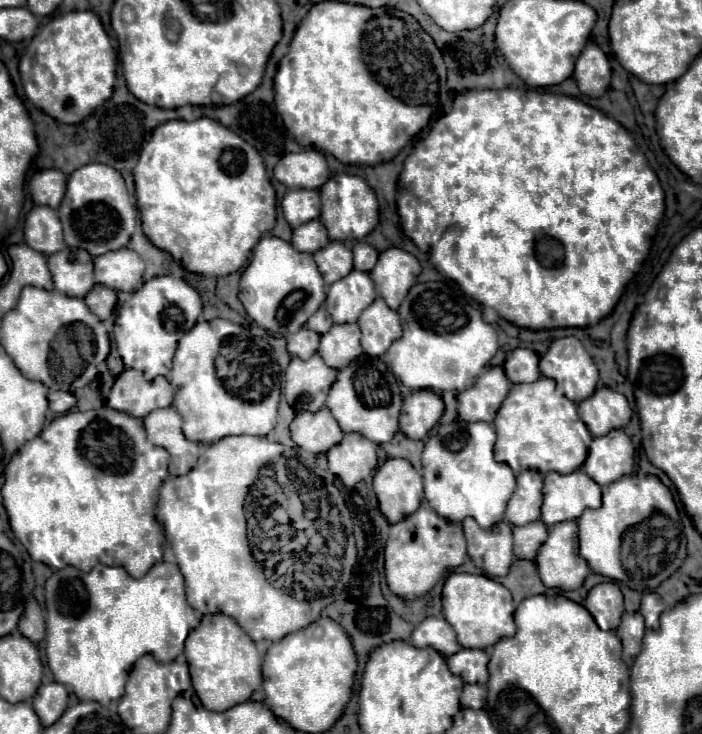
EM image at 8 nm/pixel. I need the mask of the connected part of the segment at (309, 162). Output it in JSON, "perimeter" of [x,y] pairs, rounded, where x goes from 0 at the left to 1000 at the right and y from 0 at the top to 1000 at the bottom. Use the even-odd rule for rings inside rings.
{"perimeter":[[[433,204],[425,210],[407,210],[390,226],[390,243],[407,256],[456,256],[467,243],[467,223],[459,207]]]}

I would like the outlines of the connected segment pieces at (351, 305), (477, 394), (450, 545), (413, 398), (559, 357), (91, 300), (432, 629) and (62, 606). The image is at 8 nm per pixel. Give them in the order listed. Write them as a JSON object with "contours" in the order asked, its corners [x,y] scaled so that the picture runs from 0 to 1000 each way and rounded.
{"contours":[[[[501,368],[493,379],[476,384],[467,392],[464,420],[479,441],[507,439],[513,425],[530,414],[536,406],[536,392],[521,371]]],[[[715,499],[692,501],[670,529],[664,529],[652,537],[652,567],[655,567],[655,572],[661,572],[661,575],[684,575],[684,572],[687,575],[701,575],[712,550],[715,550],[715,545],[724,537],[726,526],[729,523],[724,523],[724,515],[718,512]]],[[[601,687],[587,703],[556,717],[547,749],[547,777],[556,804],[573,817],[590,817],[618,801],[618,796],[664,760],[664,736],[655,714],[644,714]]],[[[590,531],[575,542],[570,589],[584,599],[604,599],[632,561],[630,542],[615,531]]],[[[818,458],[792,460],[769,488],[769,510],[792,518],[792,526],[815,548],[835,545],[852,520],[852,501],[829,466]]],[[[137,387],[131,392],[131,398],[125,398],[125,403],[120,406],[120,411],[131,422],[131,428],[137,428],[142,436],[151,436],[162,425],[165,398],[157,395],[157,392],[151,392],[151,390],[145,390],[145,387]]],[[[613,839],[613,842],[601,845],[590,856],[584,875],[593,883],[618,883],[630,894],[644,894],[652,886],[658,886],[658,880],[650,872],[647,856],[630,839]]],[[[236,766],[219,768],[202,787],[188,787],[177,774],[157,774],[145,768],[137,768],[125,782],[94,771],[66,790],[66,834],[66,891],[80,929],[103,935],[114,954],[142,954],[142,959],[168,954],[177,946],[182,916],[199,894],[217,888],[222,899],[245,902],[262,888],[268,861],[285,850],[279,831],[265,820],[262,787],[254,771]]]]}

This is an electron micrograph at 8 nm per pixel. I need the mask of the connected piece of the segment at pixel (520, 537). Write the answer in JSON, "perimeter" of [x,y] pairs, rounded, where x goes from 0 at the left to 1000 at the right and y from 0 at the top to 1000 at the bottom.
{"perimeter":[[[761,708],[758,714],[749,714],[749,717],[732,717],[729,725],[732,725],[732,755],[749,763],[764,760],[769,741],[781,730],[778,714],[772,708]]]}

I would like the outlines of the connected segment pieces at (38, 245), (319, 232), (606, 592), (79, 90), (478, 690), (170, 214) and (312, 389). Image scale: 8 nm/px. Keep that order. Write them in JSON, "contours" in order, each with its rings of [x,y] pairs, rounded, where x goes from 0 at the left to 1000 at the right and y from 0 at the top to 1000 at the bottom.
{"contours":[[[[48,281],[34,302],[34,327],[43,338],[66,349],[94,338],[83,289],[68,281]]],[[[442,300],[416,316],[416,335],[427,343],[447,346],[456,341],[462,332],[467,332],[467,316],[456,300]]],[[[875,793],[849,796],[832,820],[832,828],[846,839],[858,858],[877,858],[889,834],[886,807]]],[[[131,14],[77,22],[40,60],[28,79],[28,106],[40,136],[83,166],[111,169],[154,131],[165,112],[165,74],[142,25]]],[[[664,932],[661,935],[661,943],[658,943],[658,951],[655,951],[655,959],[661,965],[689,965],[692,959],[692,935],[684,935],[684,932]]],[[[299,161],[276,166],[242,163],[228,169],[199,207],[191,248],[205,319],[219,335],[256,354],[268,371],[322,376],[342,368],[370,322],[393,305],[393,262],[379,240],[370,210],[328,174]]],[[[453,482],[442,490],[416,488],[405,510],[405,540],[410,550],[422,559],[442,559],[450,561],[462,553],[470,526],[479,518],[481,504],[467,501]]]]}

